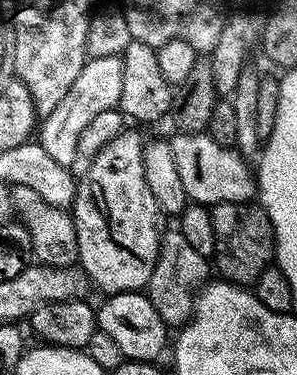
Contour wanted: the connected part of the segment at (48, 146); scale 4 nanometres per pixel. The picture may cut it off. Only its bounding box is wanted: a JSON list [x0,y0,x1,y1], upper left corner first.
[37,56,124,168]

